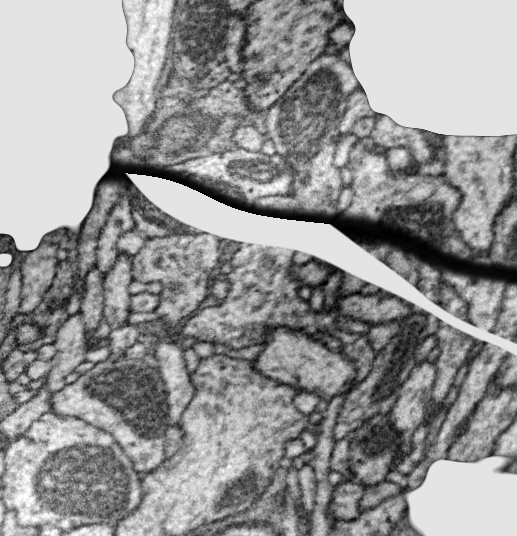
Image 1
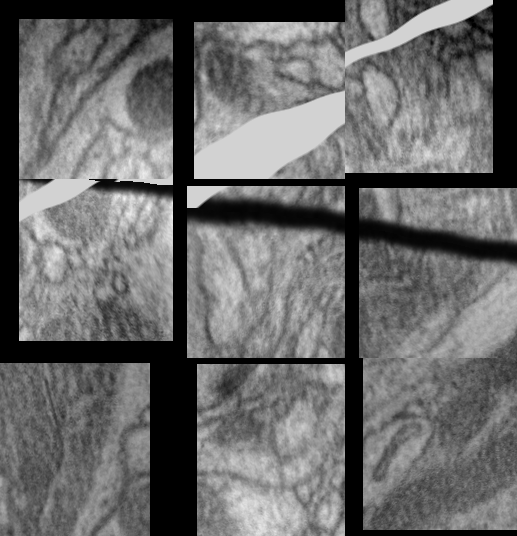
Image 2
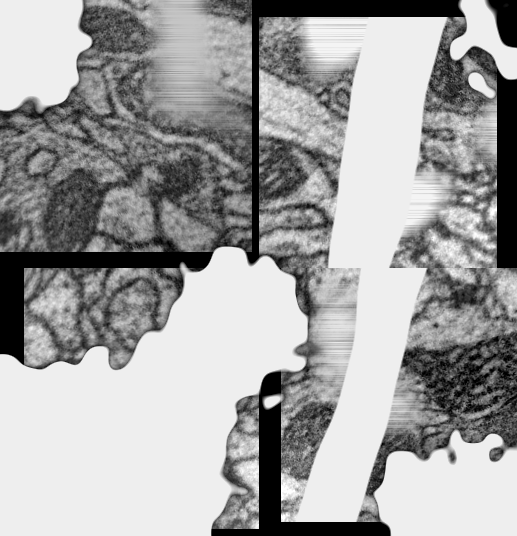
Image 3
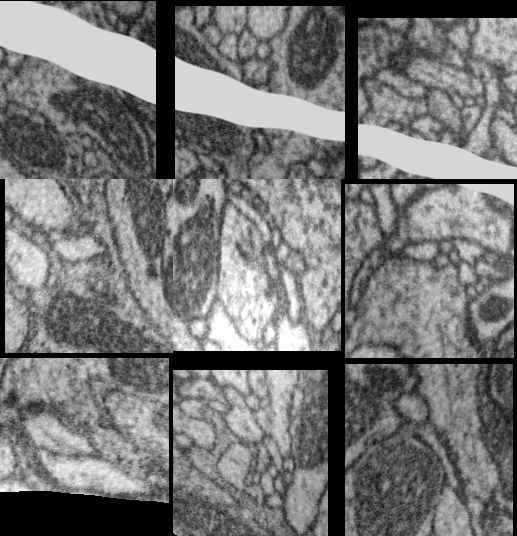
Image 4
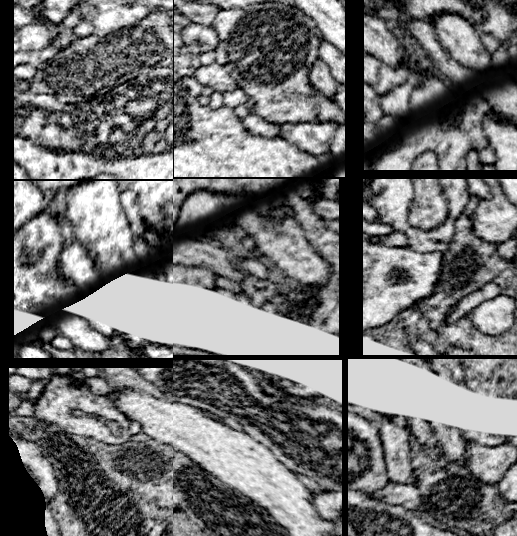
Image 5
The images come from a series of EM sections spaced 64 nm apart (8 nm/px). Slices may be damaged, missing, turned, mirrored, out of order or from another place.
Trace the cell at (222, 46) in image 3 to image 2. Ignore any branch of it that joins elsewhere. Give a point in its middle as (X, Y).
(487, 325)

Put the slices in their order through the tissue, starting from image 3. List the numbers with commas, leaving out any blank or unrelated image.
3, 5, 2, 1, 4

